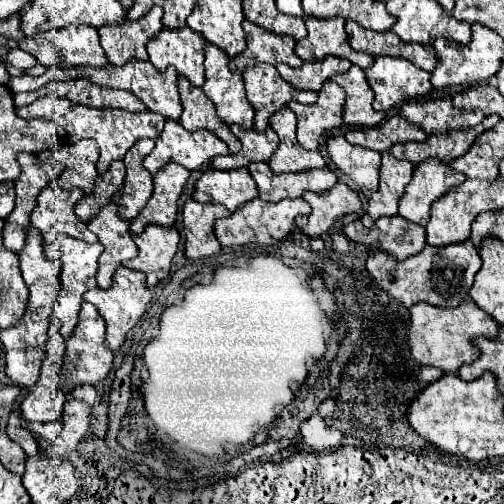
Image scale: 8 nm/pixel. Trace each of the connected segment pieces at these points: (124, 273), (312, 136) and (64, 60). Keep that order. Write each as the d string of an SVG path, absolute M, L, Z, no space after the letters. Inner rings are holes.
M120 266L114 274L114 284L108 288L108 290L102 290L102 288L94 288L94 290L88 290L84 294L84 300L94 304L100 312L100 316L106 320L106 346L116 352L124 340L126 340L126 334L130 328L136 326L136 322L140 320L140 316L146 312L146 306L152 298L150 290L146 288L146 280L144 280L146 274L138 272L138 270L130 270L130 268L124 268Z
M326 80L322 90L318 92L318 100L310 106L288 102L286 106L296 112L298 118L298 142L306 150L318 150L320 136L326 130L340 128L342 126L342 106L344 106L344 90L332 82Z
M66 26L66 28L58 28L58 30L50 30L50 32L42 32L30 38L22 38L18 40L18 48L32 54L42 66L50 68L50 66L106 66L108 58L100 46L100 36L98 30L92 26ZM90 28L90 30L84 30Z

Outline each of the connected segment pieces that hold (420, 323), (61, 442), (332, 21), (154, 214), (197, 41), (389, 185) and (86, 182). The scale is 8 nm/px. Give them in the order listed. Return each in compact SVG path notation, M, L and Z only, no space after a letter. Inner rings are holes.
M466 298L454 310L442 310L438 306L414 304L410 310L410 330L408 330L408 346L416 362L424 366L438 366L444 372L456 374L462 364L470 364L478 358L478 348L472 344L472 338L484 336L494 340L498 336L500 324L480 310L472 298Z
M68 400L66 408L64 408L64 430L62 434L56 438L56 442L50 448L50 456L52 458L60 458L72 450L76 450L78 442L82 440L82 436L88 430L90 424L91 407L84 400Z
M306 18L308 36L296 42L296 54L302 60L322 60L324 56L342 56L362 70L368 68L374 58L366 52L356 52L350 48L344 18Z
M174 162L158 170L158 174L154 176L154 192L146 202L146 208L142 208L140 216L144 216L148 224L172 226L178 212L176 202L184 190L188 176L190 176L190 170Z
M188 26L170 30L160 30L148 44L148 60L158 68L174 66L178 74L184 74L194 86L204 84L204 36L190 30Z
M390 152L382 154L382 166L380 166L380 188L376 192L366 190L368 198L368 210L362 216L364 226L374 226L374 222L380 216L396 216L398 214L398 202L404 194L404 188L412 180L414 164L402 162L394 158Z
M80 140L54 150L54 158L64 164L64 172L56 178L60 188L80 188L86 194L94 188L98 144L94 140Z

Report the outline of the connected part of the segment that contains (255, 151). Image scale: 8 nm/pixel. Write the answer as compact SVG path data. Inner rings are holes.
M230 126L232 134L242 142L242 148L238 154L218 156L212 160L212 166L218 170L230 170L230 168L244 168L252 162L268 162L274 150L278 148L278 136L272 128L264 132L256 130L242 130L242 126Z

